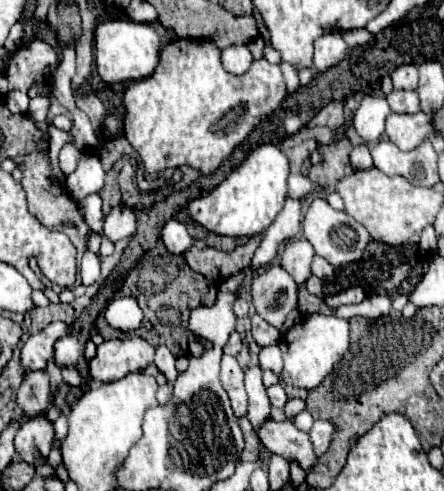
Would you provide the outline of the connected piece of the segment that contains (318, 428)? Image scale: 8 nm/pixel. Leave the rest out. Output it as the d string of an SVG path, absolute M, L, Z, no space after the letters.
M315 420L309 436L311 436L311 442L315 444L315 454L317 456L323 456L333 440L333 434L337 432L335 424L329 422L329 420Z

